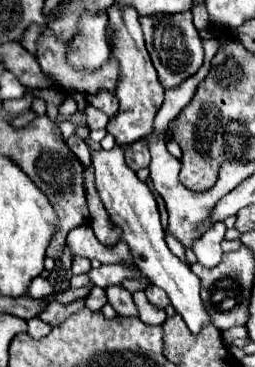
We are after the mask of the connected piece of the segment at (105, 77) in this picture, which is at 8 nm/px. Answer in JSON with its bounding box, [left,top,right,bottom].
[36,29,120,95]

